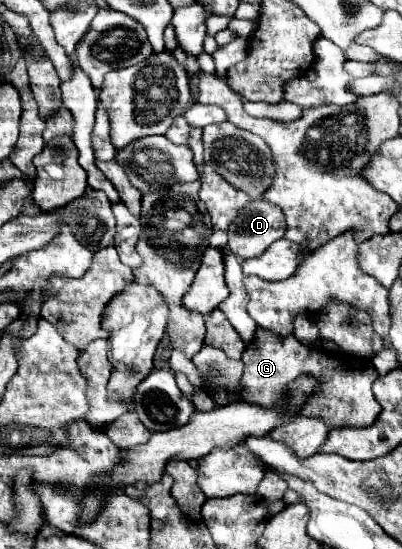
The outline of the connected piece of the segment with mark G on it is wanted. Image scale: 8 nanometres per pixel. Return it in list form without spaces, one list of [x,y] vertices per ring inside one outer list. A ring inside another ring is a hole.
[[[259,328],[243,352],[243,364],[243,398],[263,408],[281,408],[281,402],[289,400],[289,384],[301,376],[313,376],[319,382],[317,392],[303,402],[299,414],[319,416],[327,422],[329,428],[343,428],[369,426],[381,412],[381,406],[371,392],[371,384],[377,378],[377,372],[367,360],[359,362],[357,358],[301,344],[295,336],[283,338]]]

